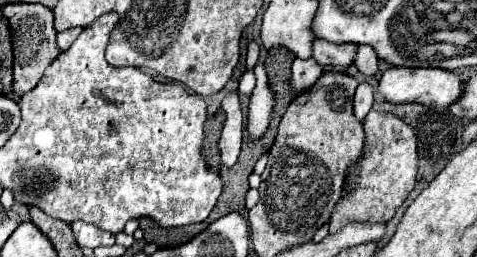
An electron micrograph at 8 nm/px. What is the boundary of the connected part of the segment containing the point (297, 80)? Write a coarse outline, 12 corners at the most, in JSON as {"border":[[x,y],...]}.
{"border":[[295,59],[293,91],[311,87],[323,69],[313,59]]}

